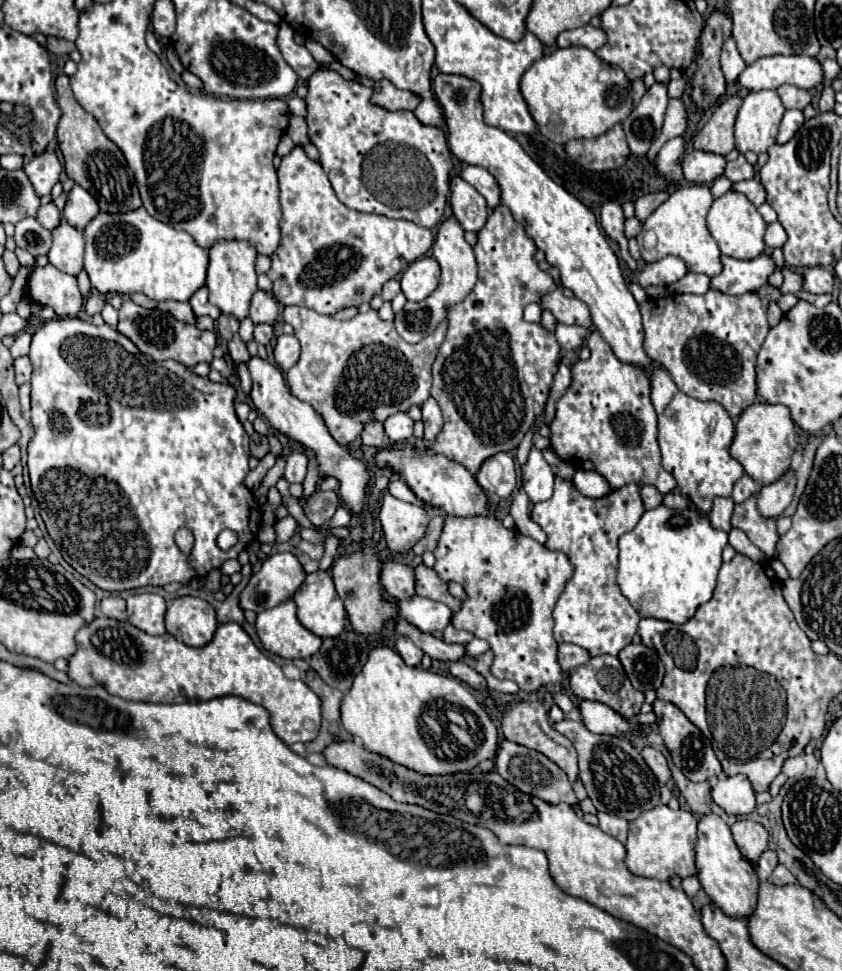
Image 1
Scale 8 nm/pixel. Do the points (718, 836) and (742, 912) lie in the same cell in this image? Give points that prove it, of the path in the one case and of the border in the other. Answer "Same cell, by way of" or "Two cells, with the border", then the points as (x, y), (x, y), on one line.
Same cell, by way of (718, 875), (728, 890)

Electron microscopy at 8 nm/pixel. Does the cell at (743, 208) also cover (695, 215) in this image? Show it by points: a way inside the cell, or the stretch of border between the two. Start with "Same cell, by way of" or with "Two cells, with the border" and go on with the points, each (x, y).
Two cells, with the border (714, 199), (706, 222), (709, 233), (717, 242), (722, 256)

